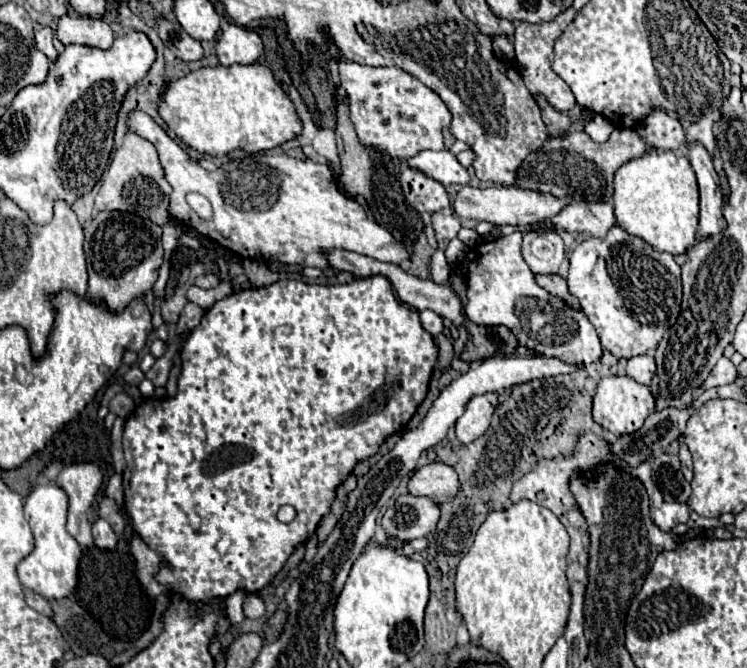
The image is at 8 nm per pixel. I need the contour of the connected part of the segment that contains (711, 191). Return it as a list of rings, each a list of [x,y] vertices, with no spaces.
[[[702,144],[688,146],[688,158],[696,172],[698,186],[700,186],[700,228],[698,238],[706,240],[720,234],[726,228],[726,220],[722,216],[722,190],[718,174],[712,166],[712,158],[704,150]]]

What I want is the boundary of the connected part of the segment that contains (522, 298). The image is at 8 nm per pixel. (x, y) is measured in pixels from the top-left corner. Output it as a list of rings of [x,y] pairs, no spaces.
[[[522,232],[490,240],[470,250],[464,258],[468,276],[466,314],[474,324],[508,326],[518,342],[544,356],[554,356],[566,364],[592,364],[602,356],[600,338],[582,310],[570,308],[564,300],[552,296],[534,282],[534,274],[520,254]]]

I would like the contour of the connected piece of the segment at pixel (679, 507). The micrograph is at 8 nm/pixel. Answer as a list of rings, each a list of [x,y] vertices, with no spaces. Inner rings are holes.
[[[664,502],[652,514],[656,526],[660,530],[664,530],[664,532],[670,532],[672,528],[676,528],[682,522],[688,522],[688,516],[690,516],[688,506],[686,504],[680,504],[680,502]]]

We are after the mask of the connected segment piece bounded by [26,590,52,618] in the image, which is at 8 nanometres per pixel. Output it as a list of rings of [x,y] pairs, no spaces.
[[[26,590],[26,602],[28,602],[28,606],[30,606],[30,608],[34,608],[36,612],[40,612],[40,614],[44,614],[44,616],[52,618],[52,608],[50,608],[48,600],[44,600],[42,596],[34,594],[32,590]]]

